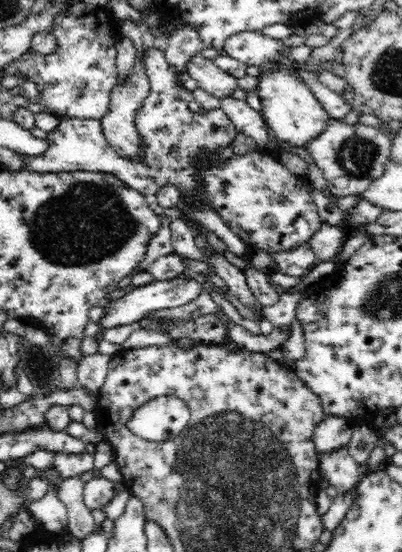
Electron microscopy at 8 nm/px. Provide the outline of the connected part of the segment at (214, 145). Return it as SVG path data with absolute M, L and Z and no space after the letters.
M151 47L143 48L142 61L145 63L148 77L150 78L150 93L143 106L136 114L136 127L138 134L142 136L142 145L144 145L144 159L140 163L133 163L129 159L119 157L112 149L111 145L103 137L103 129L99 120L80 120L76 118L64 118L58 131L49 133L49 147L41 155L20 155L24 167L31 173L47 173L47 172L99 172L108 173L128 184L128 188L132 188L144 196L156 194L164 185L174 184L182 190L184 197L197 198L200 197L201 181L199 160L204 156L216 156L221 149L227 145L233 144L237 137L238 130L234 123L224 113L223 109L216 108L208 110L206 114L200 115L198 112L192 112L187 107L189 100L188 93L184 88L175 85L175 73L169 68L170 64L165 58L165 52L160 49Z

